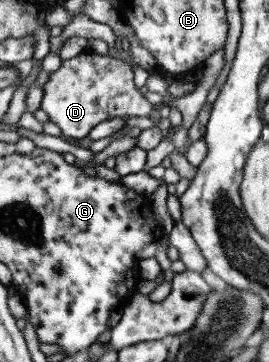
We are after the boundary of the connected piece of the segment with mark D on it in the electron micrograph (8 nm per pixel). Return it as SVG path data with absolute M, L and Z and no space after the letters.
M83 51L70 60L62 60L60 67L48 75L48 80L41 86L43 93L39 109L58 126L62 137L72 140L85 138L102 120L149 114L154 104L143 97L132 80L133 73L128 64L108 55Z

